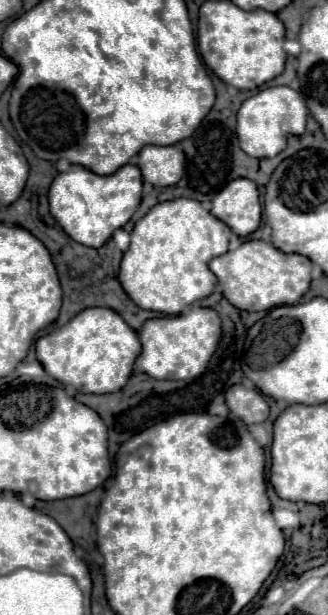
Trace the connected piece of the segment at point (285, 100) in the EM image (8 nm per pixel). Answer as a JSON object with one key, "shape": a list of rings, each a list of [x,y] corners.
{"shape":[[[266,87],[246,99],[238,109],[236,117],[236,135],[240,141],[240,149],[250,157],[276,157],[280,151],[286,149],[290,137],[304,133],[308,111],[298,91],[290,87]]]}

